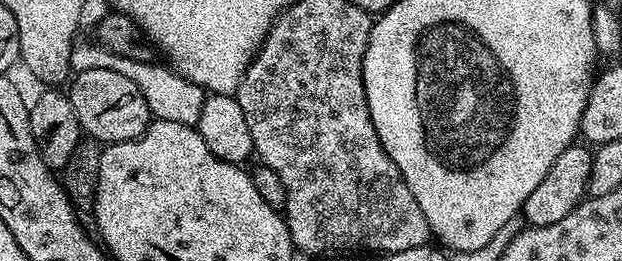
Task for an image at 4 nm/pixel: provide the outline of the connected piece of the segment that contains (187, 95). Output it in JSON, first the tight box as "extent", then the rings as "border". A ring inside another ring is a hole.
{"extent":[70,41,207,127],"border":[[[94,41],[82,44],[79,42],[73,48],[70,61],[71,68],[75,72],[88,69],[112,69],[116,73],[124,73],[124,77],[136,81],[140,93],[144,93],[144,101],[148,101],[148,109],[154,119],[180,121],[180,125],[197,127],[200,121],[200,109],[204,109],[207,92],[203,91],[200,85],[188,81],[186,76],[175,71],[173,66],[157,67],[156,63],[154,61],[141,63],[132,61],[128,57],[120,57]]]}

